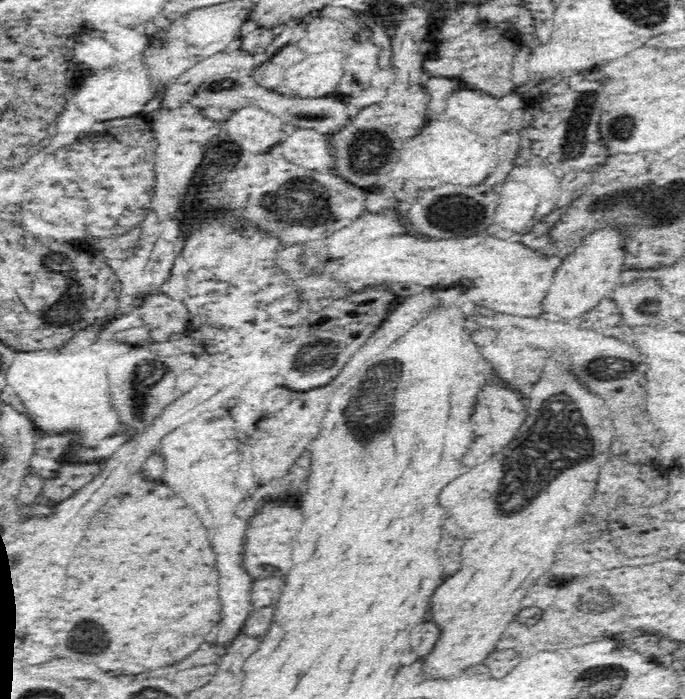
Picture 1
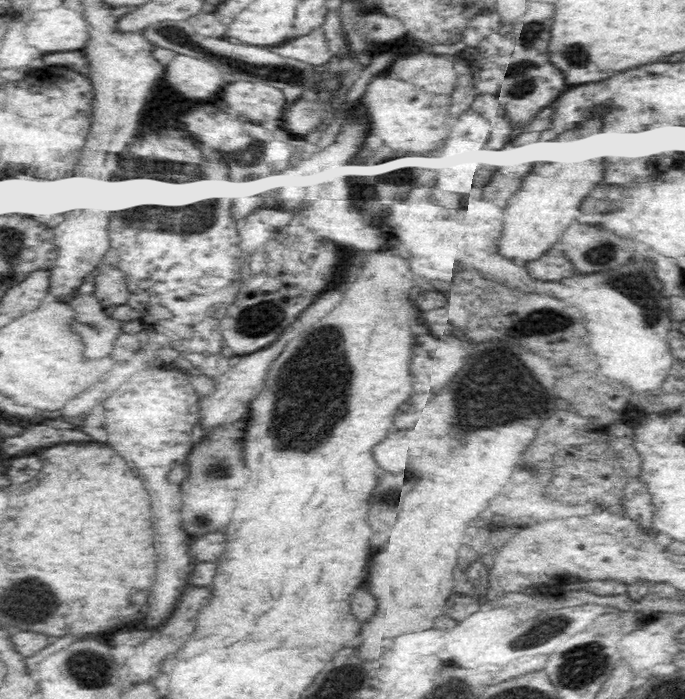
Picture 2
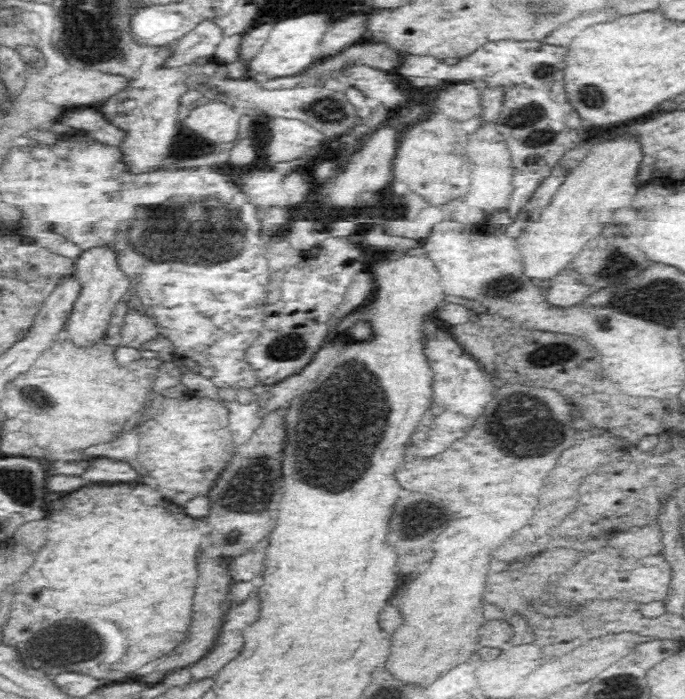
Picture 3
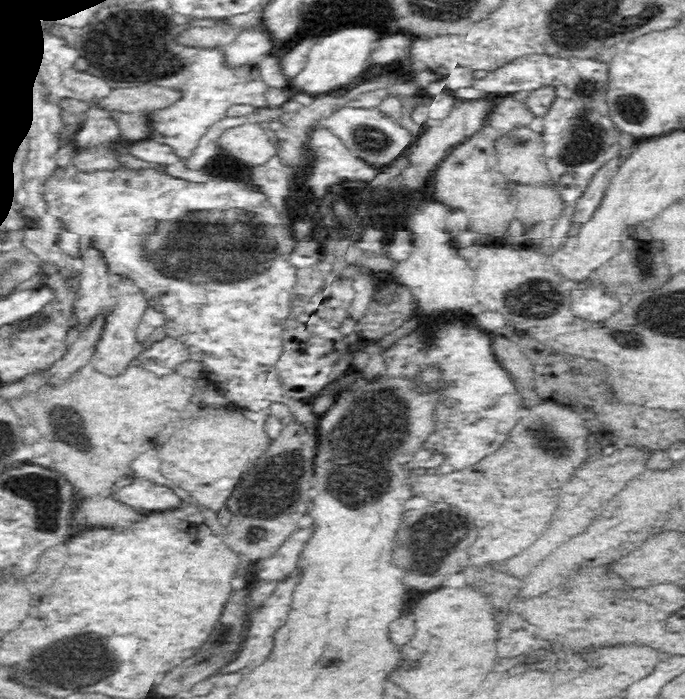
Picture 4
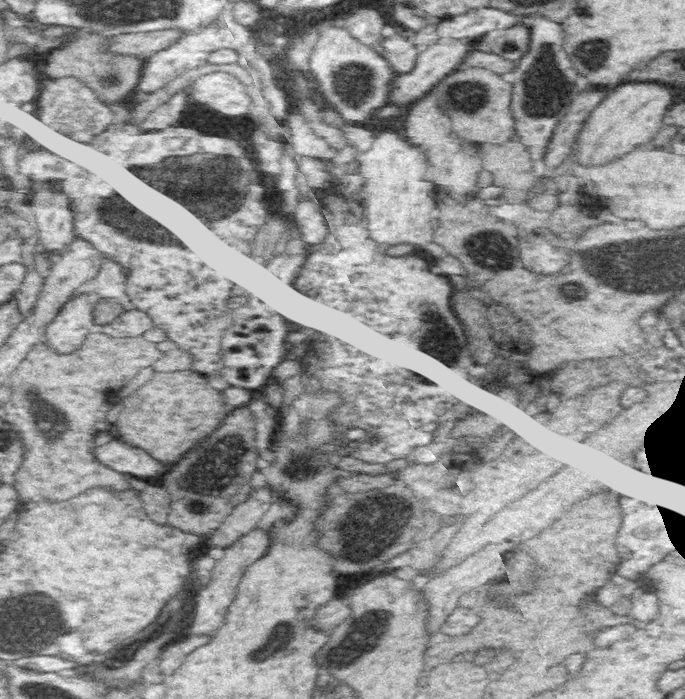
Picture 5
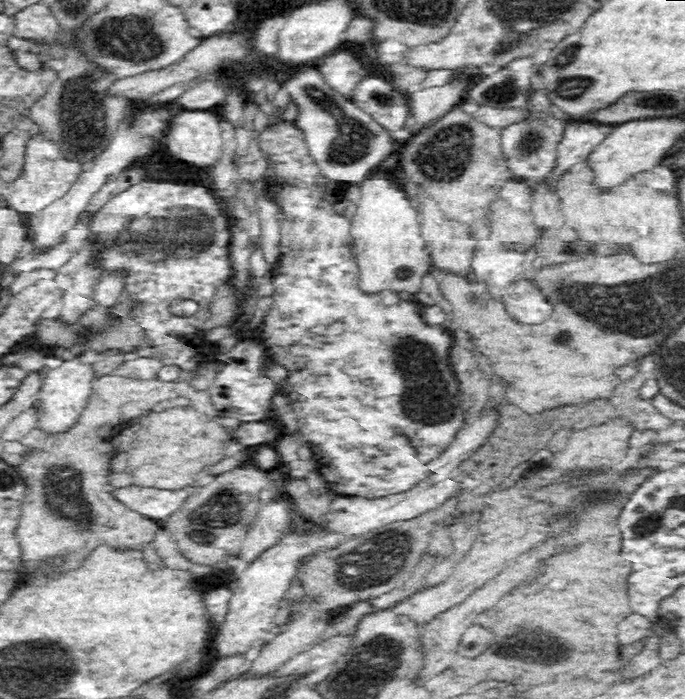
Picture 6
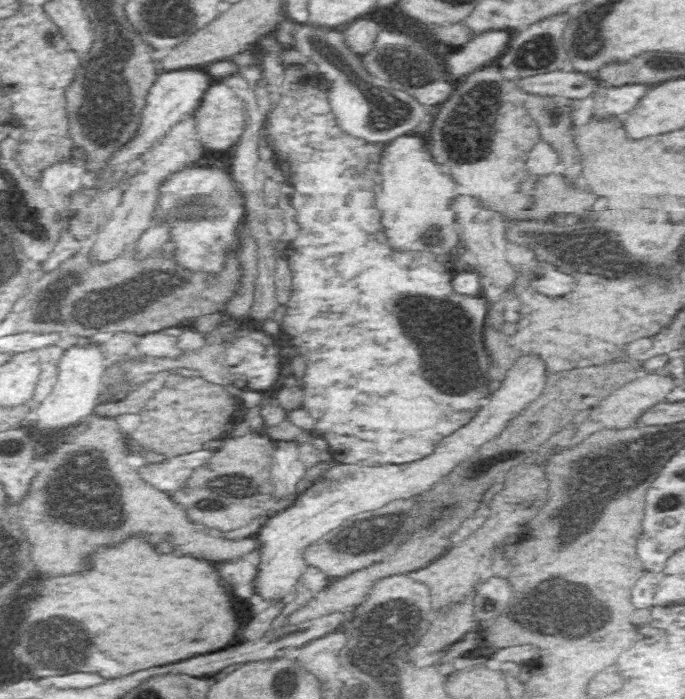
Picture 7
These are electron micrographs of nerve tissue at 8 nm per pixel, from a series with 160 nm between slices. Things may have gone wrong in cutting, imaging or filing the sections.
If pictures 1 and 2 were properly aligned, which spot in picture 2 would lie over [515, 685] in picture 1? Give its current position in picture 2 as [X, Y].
[458, 637]

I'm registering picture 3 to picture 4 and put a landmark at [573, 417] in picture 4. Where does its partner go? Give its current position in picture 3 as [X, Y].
[544, 399]

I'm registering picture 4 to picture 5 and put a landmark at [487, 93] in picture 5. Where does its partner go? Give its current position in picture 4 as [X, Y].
[528, 140]

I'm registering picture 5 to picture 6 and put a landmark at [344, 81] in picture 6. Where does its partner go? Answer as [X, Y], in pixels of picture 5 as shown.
[366, 18]

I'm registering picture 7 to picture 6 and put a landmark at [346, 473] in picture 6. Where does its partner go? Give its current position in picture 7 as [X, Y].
[362, 443]

